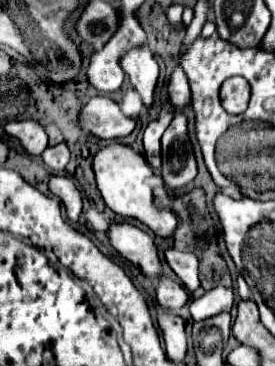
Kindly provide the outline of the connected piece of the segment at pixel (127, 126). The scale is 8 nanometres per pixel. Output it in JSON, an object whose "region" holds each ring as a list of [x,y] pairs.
{"region":[[[94,96],[80,110],[80,128],[106,140],[116,140],[134,130],[134,120],[124,116],[114,100],[108,96]]]}

